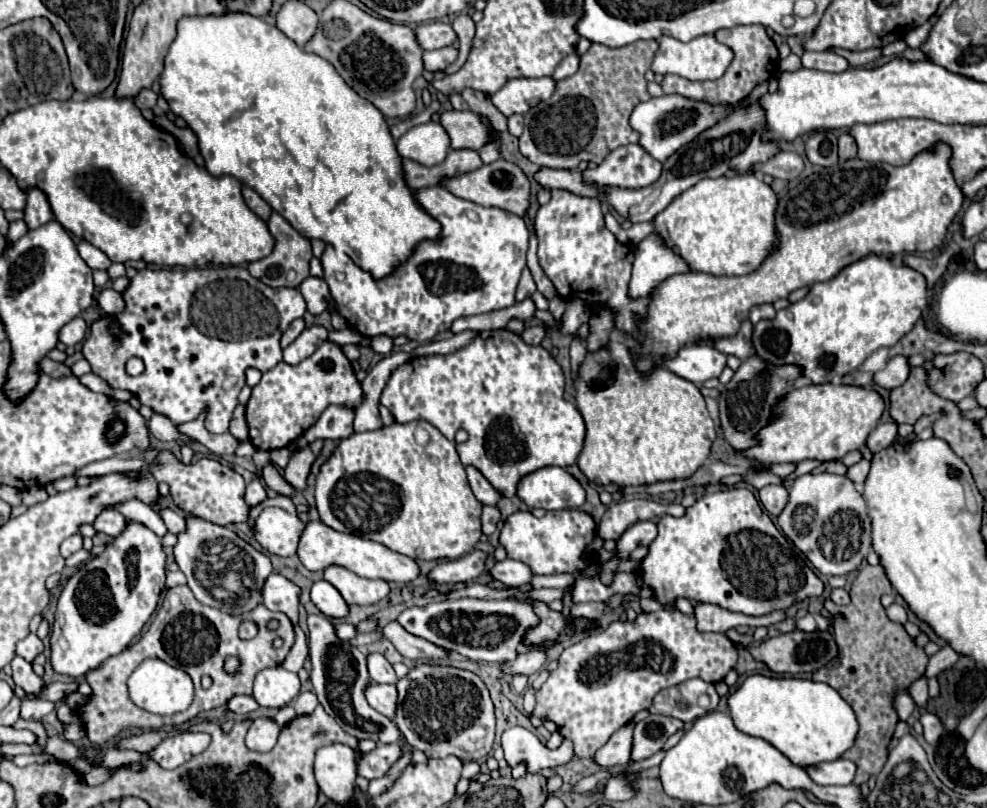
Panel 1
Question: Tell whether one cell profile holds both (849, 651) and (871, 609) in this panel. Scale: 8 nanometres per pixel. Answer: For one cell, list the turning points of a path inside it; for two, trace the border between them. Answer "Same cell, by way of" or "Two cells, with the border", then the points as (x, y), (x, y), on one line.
Same cell, by way of (866, 630)

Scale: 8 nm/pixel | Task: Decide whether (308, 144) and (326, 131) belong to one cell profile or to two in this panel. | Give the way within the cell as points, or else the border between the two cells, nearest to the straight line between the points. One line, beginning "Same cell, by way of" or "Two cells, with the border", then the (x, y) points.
Same cell, by way of (317, 141)

